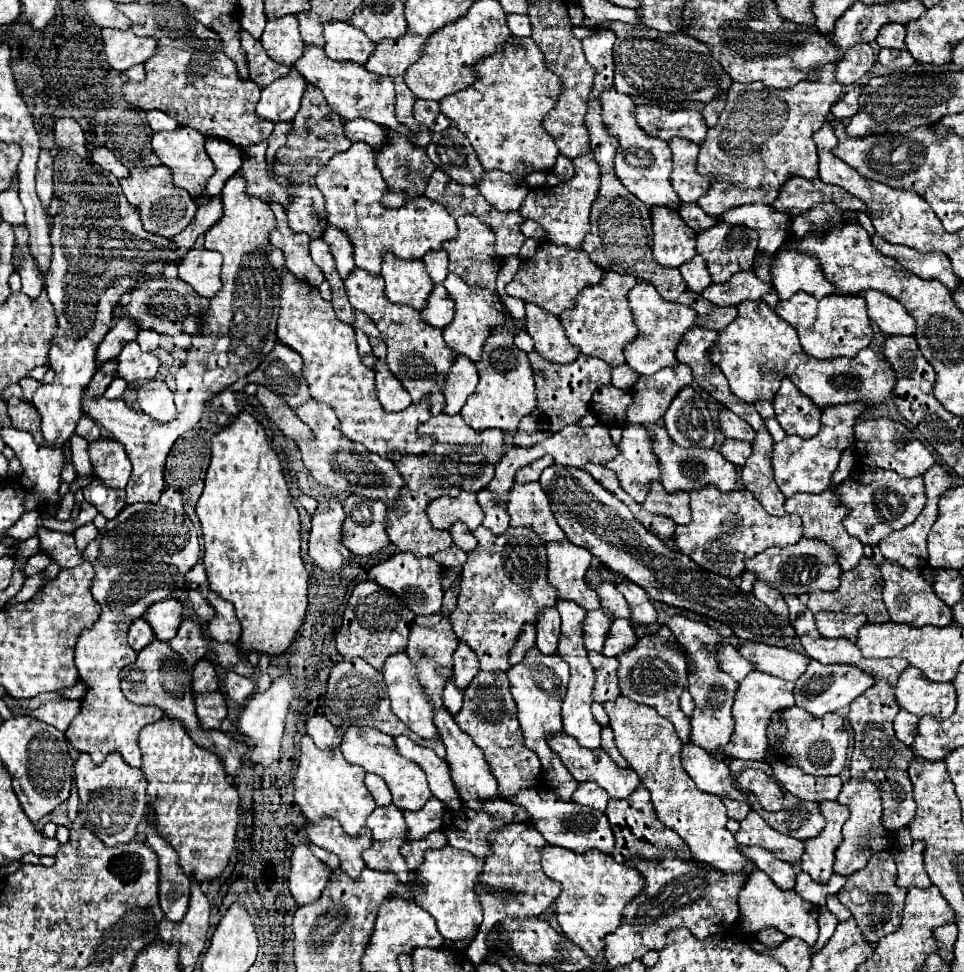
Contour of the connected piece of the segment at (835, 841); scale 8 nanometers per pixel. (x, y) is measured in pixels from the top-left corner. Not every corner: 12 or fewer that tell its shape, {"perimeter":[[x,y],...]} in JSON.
{"perimeter":[[821,802],[825,828],[803,842],[801,870],[823,884],[833,874],[847,810]]}

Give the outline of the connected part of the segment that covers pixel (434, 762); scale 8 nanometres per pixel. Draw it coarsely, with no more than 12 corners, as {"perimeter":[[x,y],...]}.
{"perimeter":[[397,736],[403,758],[421,766],[433,796],[459,814],[447,762]]}

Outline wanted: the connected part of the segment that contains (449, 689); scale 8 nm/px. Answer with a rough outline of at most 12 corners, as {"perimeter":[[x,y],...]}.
{"perimeter":[[451,678],[443,690],[445,706],[455,716],[461,710],[463,694],[451,686]]}

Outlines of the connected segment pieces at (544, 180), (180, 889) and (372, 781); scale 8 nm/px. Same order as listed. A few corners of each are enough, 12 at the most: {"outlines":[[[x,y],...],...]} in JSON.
{"outlines":[[[533,172],[527,180],[529,188],[553,186],[561,182],[555,174]],[[147,824],[147,842],[159,858],[159,904],[181,922],[189,908],[189,878],[175,850]],[[365,776],[365,784],[377,806],[391,804],[387,784],[375,776]]]}

